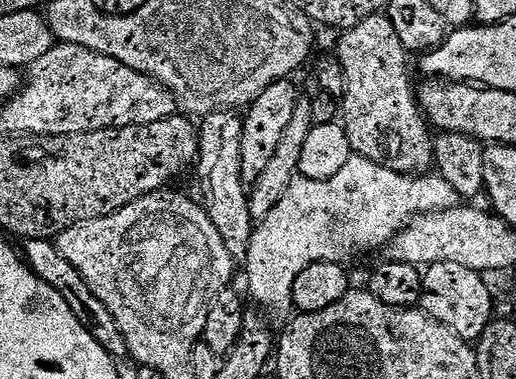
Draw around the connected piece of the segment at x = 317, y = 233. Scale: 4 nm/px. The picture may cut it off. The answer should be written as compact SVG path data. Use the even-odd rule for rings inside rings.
M355 155L350 156L348 163L344 163L343 169L337 175L332 175L332 179L317 181L295 175L288 191L284 191L284 199L280 199L280 203L276 203L276 207L272 207L270 214L257 222L253 230L244 262L246 285L255 303L263 305L258 307L271 318L282 317L285 313L293 314L292 287L296 279L300 279L300 271L304 271L304 267L321 261L350 263L357 253L370 253L381 245L389 246L411 221L427 213L443 213L445 209L457 206L459 201L458 193L452 191L442 177L400 174Z

